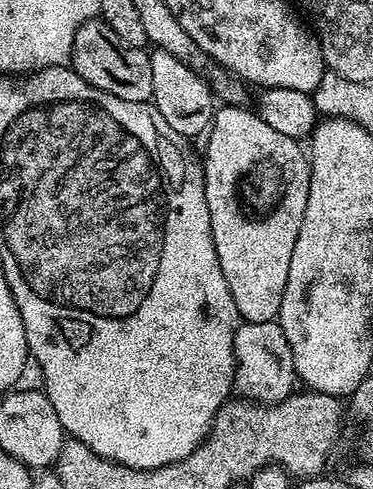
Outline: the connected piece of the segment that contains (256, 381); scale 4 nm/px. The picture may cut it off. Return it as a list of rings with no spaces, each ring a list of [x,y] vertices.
[[[277,320],[238,323],[233,353],[233,386],[238,397],[263,404],[274,404],[293,395],[298,383],[297,371],[291,358],[291,346],[287,346],[287,334],[283,334]]]

